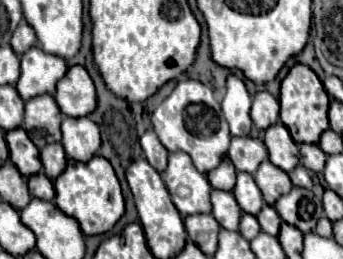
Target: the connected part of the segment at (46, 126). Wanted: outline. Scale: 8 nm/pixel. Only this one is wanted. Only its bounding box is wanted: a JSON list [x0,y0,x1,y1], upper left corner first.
[22,94,62,148]

